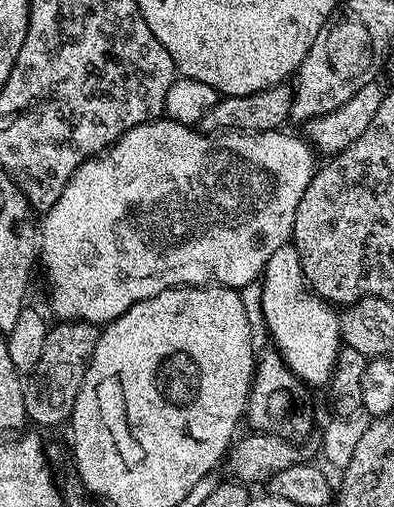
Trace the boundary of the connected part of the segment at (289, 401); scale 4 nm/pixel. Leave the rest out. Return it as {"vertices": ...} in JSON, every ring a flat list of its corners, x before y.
{"vertices":[[267,348,257,355,254,379,250,385,250,399,244,413,245,421,251,422,255,431,275,434,281,438,299,440,314,426,314,406,310,403,311,391,306,383,288,369,278,351]]}

